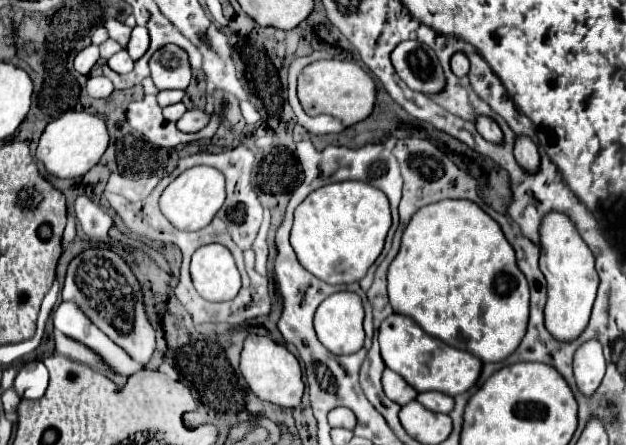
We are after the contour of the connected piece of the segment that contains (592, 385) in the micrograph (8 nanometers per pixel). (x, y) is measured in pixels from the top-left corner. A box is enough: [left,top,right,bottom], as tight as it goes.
[573,339,605,395]

